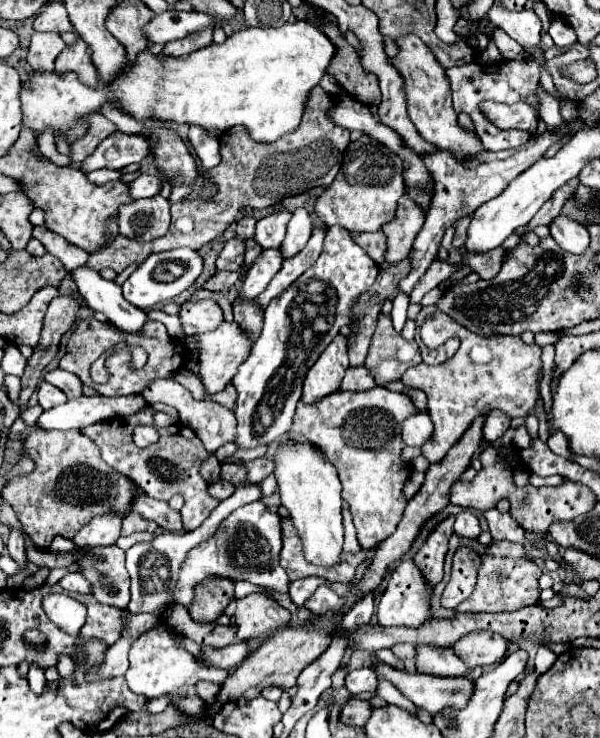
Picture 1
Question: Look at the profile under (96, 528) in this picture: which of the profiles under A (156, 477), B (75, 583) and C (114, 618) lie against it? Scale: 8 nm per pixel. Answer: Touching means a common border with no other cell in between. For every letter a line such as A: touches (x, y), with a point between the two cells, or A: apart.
A: apart
B: apart
C: apart

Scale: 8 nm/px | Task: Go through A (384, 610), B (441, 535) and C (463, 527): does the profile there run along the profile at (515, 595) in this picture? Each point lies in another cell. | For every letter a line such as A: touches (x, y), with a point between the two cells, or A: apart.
A: touches (431, 603)
B: touches (444, 559)
C: touches (459, 534)

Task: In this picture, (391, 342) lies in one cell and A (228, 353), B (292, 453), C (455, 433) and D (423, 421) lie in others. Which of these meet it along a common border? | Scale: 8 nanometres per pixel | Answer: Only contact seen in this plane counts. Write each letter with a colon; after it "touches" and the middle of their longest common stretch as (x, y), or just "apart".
A: apart
B: apart
C: touches (409, 367)
D: apart

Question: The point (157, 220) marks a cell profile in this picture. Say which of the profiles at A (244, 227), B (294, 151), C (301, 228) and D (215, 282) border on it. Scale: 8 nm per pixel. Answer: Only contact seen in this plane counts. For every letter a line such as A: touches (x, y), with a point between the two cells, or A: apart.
A: apart
B: touches (154, 238)
C: apart
D: apart

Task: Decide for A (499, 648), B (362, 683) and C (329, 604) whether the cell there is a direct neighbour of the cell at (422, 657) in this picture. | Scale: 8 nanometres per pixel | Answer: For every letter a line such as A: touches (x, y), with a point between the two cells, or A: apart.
A: touches (464, 662)
B: apart
C: apart

